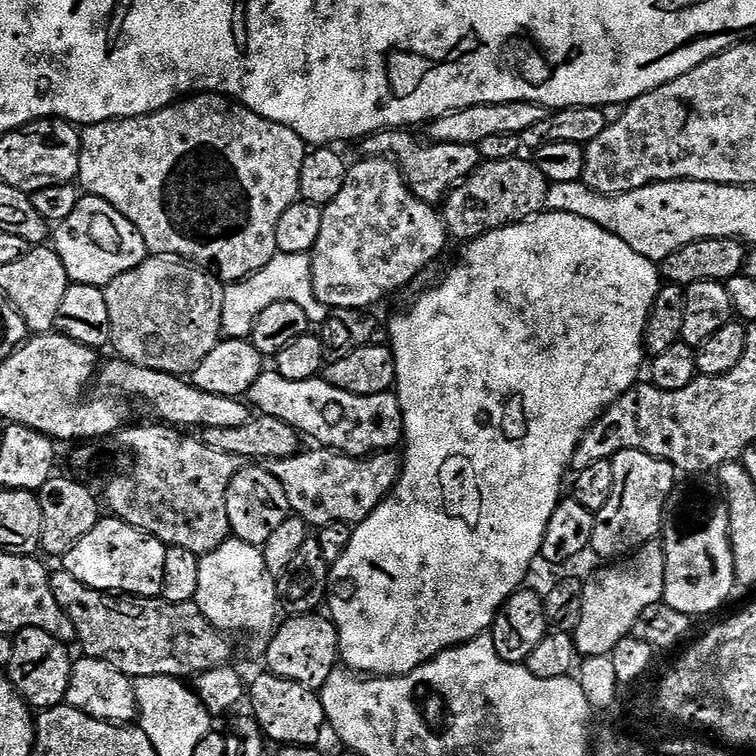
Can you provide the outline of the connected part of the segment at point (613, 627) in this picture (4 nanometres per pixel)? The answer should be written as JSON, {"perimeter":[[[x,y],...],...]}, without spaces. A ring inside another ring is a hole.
{"perimeter":[[[659,539],[652,540],[637,548],[630,556],[623,557],[619,562],[609,563],[604,569],[584,584],[584,597],[582,610],[574,625],[576,637],[576,650],[581,657],[609,656],[611,657],[614,646],[622,642],[627,636],[632,635],[632,628],[638,622],[642,610],[661,603],[664,599],[664,575],[666,574],[666,554],[663,543]]]}

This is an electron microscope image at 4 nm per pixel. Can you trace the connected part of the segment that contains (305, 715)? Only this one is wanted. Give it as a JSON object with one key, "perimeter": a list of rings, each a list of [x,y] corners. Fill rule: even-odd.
{"perimeter":[[[263,674],[247,689],[246,696],[252,699],[250,715],[261,732],[276,746],[293,744],[294,746],[316,746],[321,742],[320,735],[326,732],[324,707],[319,695],[313,689],[302,686],[298,682],[290,682],[290,678],[278,678],[271,674]]]}

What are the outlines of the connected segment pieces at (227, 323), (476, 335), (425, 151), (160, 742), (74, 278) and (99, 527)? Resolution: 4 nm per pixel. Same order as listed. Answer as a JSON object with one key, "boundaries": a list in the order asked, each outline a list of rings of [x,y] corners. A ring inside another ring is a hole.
{"boundaries":[[[[277,252],[276,256],[262,266],[252,276],[244,280],[229,283],[224,289],[222,298],[222,326],[221,333],[230,340],[247,340],[254,330],[254,322],[258,322],[258,314],[262,310],[274,306],[274,302],[295,302],[302,306],[309,325],[318,326],[326,322],[330,309],[314,294],[314,282],[312,281],[312,257],[309,253],[286,254]]],[[[545,210],[467,241],[465,248],[468,249],[464,257],[456,268],[445,274],[441,284],[422,293],[405,316],[396,316],[388,324],[387,339],[396,363],[394,391],[400,399],[404,419],[400,477],[391,494],[362,523],[353,527],[346,554],[328,569],[326,612],[336,623],[340,659],[343,667],[368,678],[410,674],[410,670],[418,670],[418,666],[448,648],[457,648],[491,629],[496,611],[520,591],[532,563],[537,563],[542,538],[546,538],[546,526],[550,526],[550,514],[560,505],[560,491],[563,488],[565,491],[566,477],[585,430],[638,383],[640,367],[646,364],[644,331],[662,277],[657,261],[630,250],[622,238],[602,230],[602,226],[594,222],[586,222],[586,218],[578,218],[578,214]]],[[[389,130],[376,132],[373,136],[365,136],[362,141],[363,155],[387,156],[400,167],[408,189],[422,202],[433,206],[443,205],[447,195],[460,185],[466,178],[470,178],[480,168],[479,147],[475,144],[459,144],[458,142],[429,143],[427,139],[419,140],[412,130]]],[[[164,675],[139,676],[133,681],[132,689],[136,699],[138,726],[144,731],[146,738],[150,738],[150,742],[154,742],[154,746],[161,750],[167,750],[167,748],[190,750],[194,746],[198,746],[198,742],[202,742],[202,738],[206,738],[208,732],[213,731],[214,717],[209,714],[208,707],[203,704],[189,685],[187,688],[184,684],[187,683],[184,683],[179,677]]],[[[81,195],[78,206],[74,206],[74,214],[66,218],[54,228],[54,247],[58,258],[62,258],[62,266],[66,266],[66,274],[73,284],[89,284],[104,288],[118,274],[126,274],[126,270],[134,270],[150,253],[146,242],[142,242],[142,234],[126,219],[110,202],[97,196]]],[[[101,518],[82,538],[62,557],[63,571],[74,574],[78,582],[99,592],[123,594],[125,596],[159,597],[163,590],[168,545],[158,538],[130,526],[115,518]]]]}

